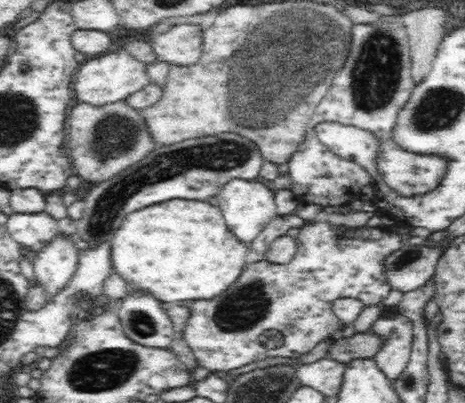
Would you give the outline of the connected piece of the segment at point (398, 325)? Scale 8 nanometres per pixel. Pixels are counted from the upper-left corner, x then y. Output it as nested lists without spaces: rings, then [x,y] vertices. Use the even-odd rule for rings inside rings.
[[[395,313],[376,318],[371,330],[386,339],[373,362],[392,383],[399,379],[409,363],[413,324],[405,316]]]

